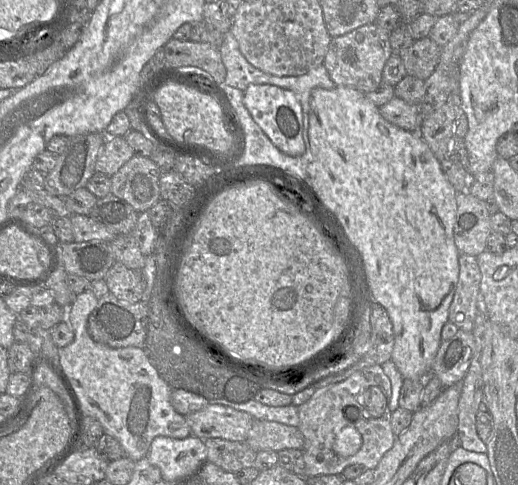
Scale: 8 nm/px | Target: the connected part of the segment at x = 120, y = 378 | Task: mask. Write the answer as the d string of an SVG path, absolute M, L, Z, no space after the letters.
M86 289L66 309L66 320L74 331L74 339L59 349L58 366L78 397L83 416L98 420L103 432L117 439L126 457L136 462L145 457L156 436L184 439L191 435L191 431L185 417L172 407L172 390L151 364L143 348L112 348L94 341L88 333L87 322L98 303L99 289Z

